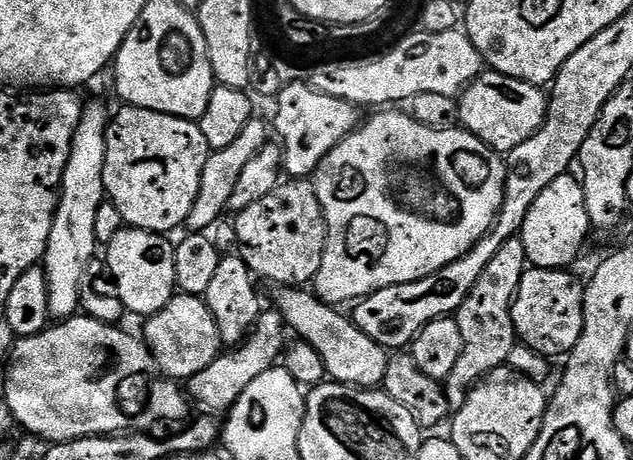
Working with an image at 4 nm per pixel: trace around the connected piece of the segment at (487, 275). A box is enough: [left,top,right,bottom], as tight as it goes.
[444,236,528,411]

